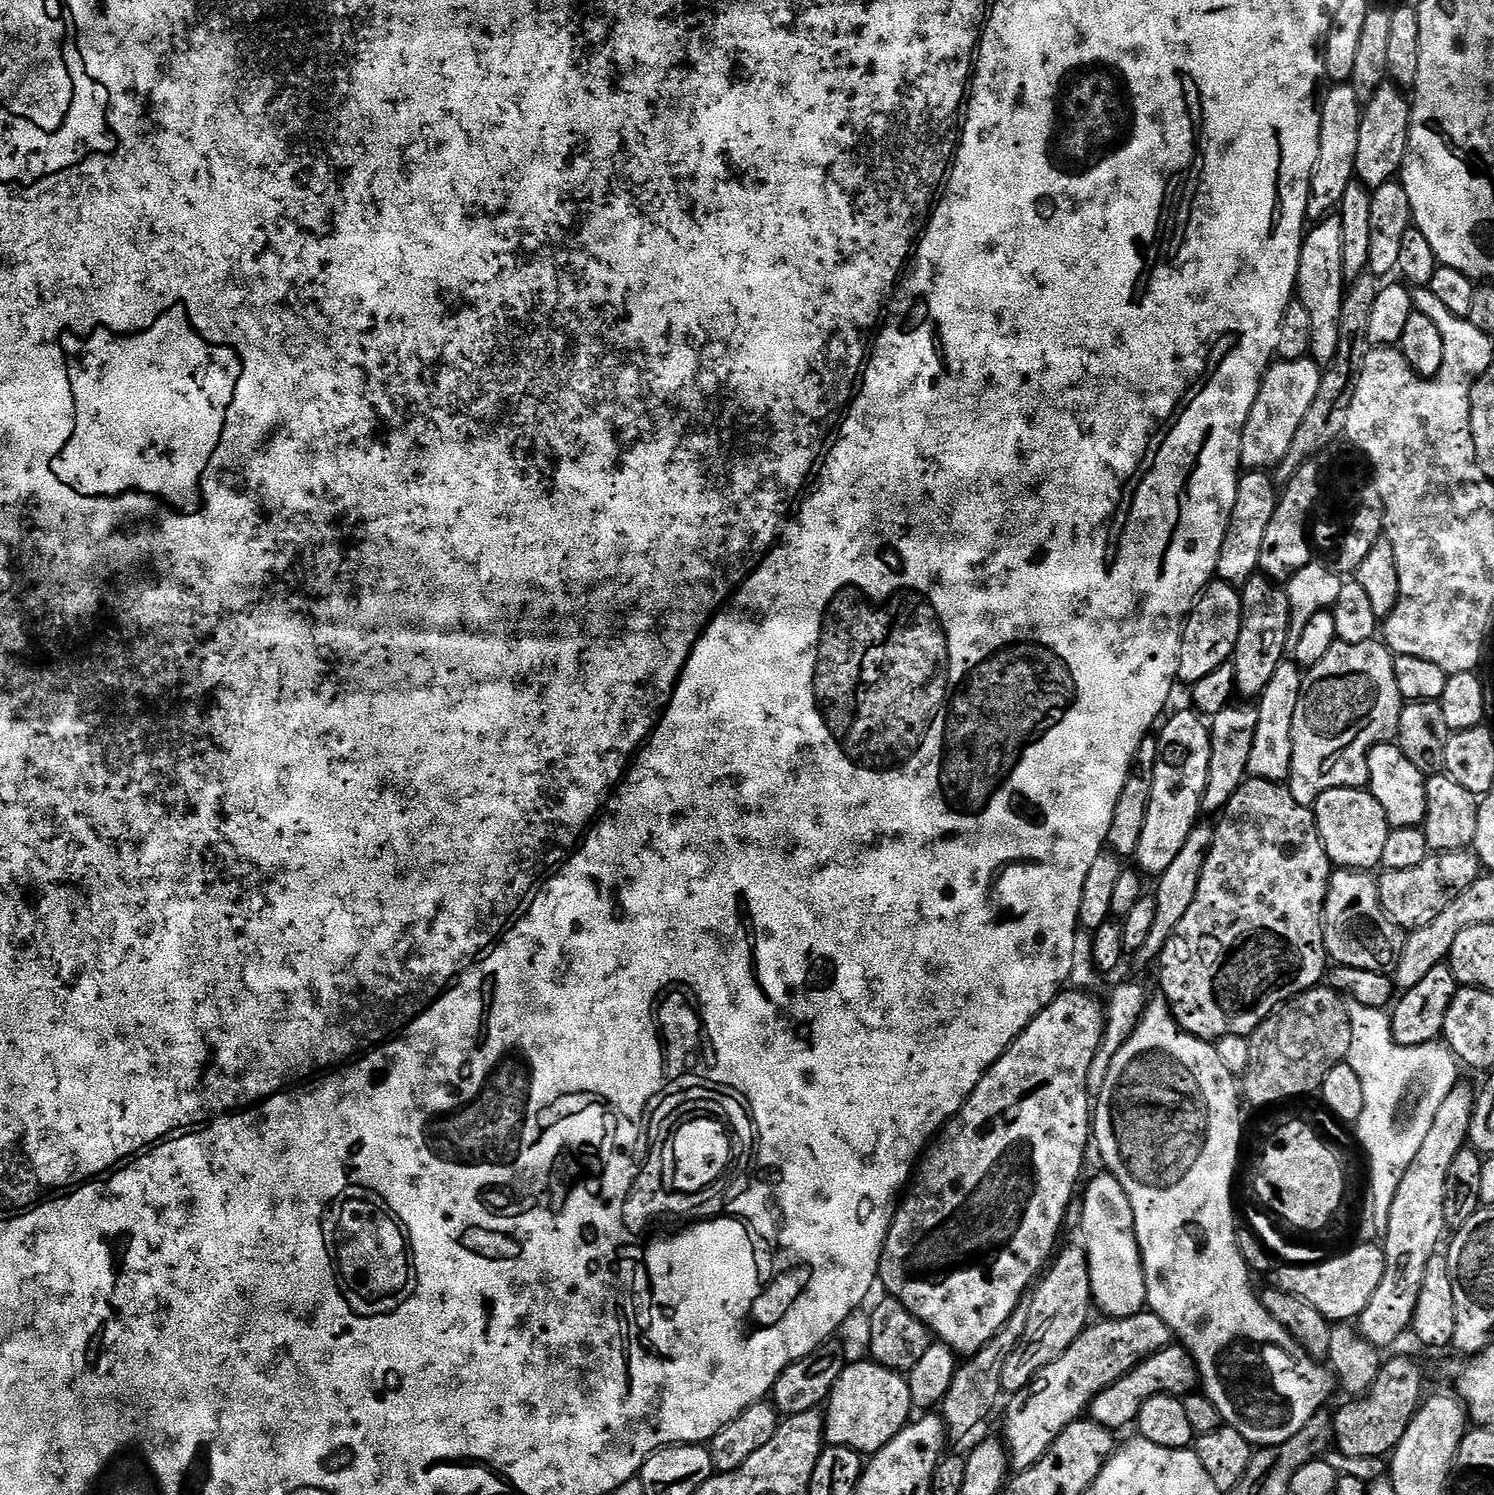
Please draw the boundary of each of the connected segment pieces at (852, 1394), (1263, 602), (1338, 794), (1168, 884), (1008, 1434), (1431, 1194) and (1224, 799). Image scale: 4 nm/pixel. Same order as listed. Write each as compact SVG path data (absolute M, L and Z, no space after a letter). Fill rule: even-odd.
M871 1359L849 1363L832 1387L824 1412L824 1438L829 1445L846 1446L861 1454L880 1452L913 1419L907 1375Z
M1263 574L1252 576L1240 592L1242 602L1242 622L1236 650L1232 653L1230 663L1236 671L1236 692L1244 698L1258 698L1262 690L1274 678L1274 670L1286 658L1290 648L1288 631L1290 630L1290 602L1288 593L1279 583L1273 582Z
M1335 788L1326 790L1314 805L1318 834L1322 838L1322 846L1326 850L1328 859L1340 870L1373 870L1382 865L1382 850L1386 846L1386 838L1390 825L1386 818L1386 810L1372 797L1371 791L1362 788Z
M1205 822L1197 823L1192 829L1190 838L1182 850L1178 850L1178 858L1170 862L1165 872L1155 881L1156 889L1154 895L1156 898L1157 909L1155 911L1154 926L1150 929L1150 935L1146 937L1146 943L1143 944L1142 950L1134 953L1134 960L1140 964L1148 964L1159 957L1161 950L1170 942L1178 922L1182 922L1186 910L1190 910L1190 902L1194 902L1194 894L1198 894L1198 878L1202 878L1202 866L1206 866L1208 857L1208 848L1212 844L1213 825Z
M1147 1310L1134 1314L1130 1318L1121 1320L1104 1318L1101 1321L1101 1324L1093 1323L1085 1328L1084 1333L1058 1359L1050 1362L1050 1366L1042 1366L1042 1370L1038 1370L1033 1380L1009 1399L1012 1401L1004 1412L1002 1443L1013 1469L1023 1470L1034 1466L1034 1462L1038 1462L1044 1457L1046 1450L1050 1450L1058 1434L1062 1434L1066 1426L1070 1426L1087 1413L1096 1395L1109 1388L1114 1382L1118 1382L1118 1378L1137 1368L1143 1360L1150 1358L1155 1352L1161 1352L1162 1349L1167 1348L1174 1340L1166 1322L1162 1322L1162 1318Z
M1457 1082L1450 1094L1446 1094L1442 1106L1438 1106L1433 1114L1430 1130L1426 1130L1422 1146L1418 1146L1418 1154L1414 1154L1414 1162L1406 1166L1406 1174L1402 1174L1398 1182L1398 1190L1388 1211L1388 1225L1382 1234L1386 1270L1382 1274L1382 1282L1378 1282L1378 1290L1374 1290L1374 1298L1370 1298L1370 1304L1358 1317L1361 1336L1375 1348L1387 1350L1403 1332L1409 1331L1426 1266L1430 1258L1437 1255L1440 1235L1446 1232L1442 1218L1446 1174L1450 1172L1454 1158L1458 1158L1458 1154L1468 1144L1470 1118L1474 1114L1475 1105L1474 1088L1464 1082Z
M1252 702L1227 704L1218 715L1211 717L1210 731L1210 770L1206 778L1206 790L1200 803L1201 813L1219 814L1234 798L1234 794L1249 779L1248 763L1250 746L1254 746L1254 730L1258 730L1258 707Z

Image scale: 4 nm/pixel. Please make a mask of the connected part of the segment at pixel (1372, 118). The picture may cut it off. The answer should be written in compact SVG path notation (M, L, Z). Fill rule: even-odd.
M1391 82L1381 85L1363 105L1358 126L1358 154L1354 158L1354 166L1355 179L1365 188L1374 190L1383 184L1393 183L1394 177L1404 165L1411 117L1409 97Z

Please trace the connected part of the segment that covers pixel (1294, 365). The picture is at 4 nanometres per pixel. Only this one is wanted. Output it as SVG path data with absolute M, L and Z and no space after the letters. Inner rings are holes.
M1311 358L1280 360L1269 367L1260 381L1258 398L1254 398L1254 406L1246 418L1244 432L1240 435L1241 469L1272 470L1275 464L1283 465L1298 425L1302 418L1306 418L1306 410L1310 410L1314 394L1318 394L1321 375L1321 365Z

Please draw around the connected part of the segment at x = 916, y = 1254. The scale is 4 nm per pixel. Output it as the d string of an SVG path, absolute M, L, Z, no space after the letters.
M1061 991L1059 996L1052 999L1050 1006L1046 1006L1032 1019L1030 1026L1022 1030L1022 1034L1006 1049L1002 1058L994 1062L994 1066L984 1075L982 1082L978 1082L978 1086L968 1095L968 1100L961 1106L960 1111L940 1129L935 1139L924 1149L915 1165L914 1175L899 1201L884 1243L878 1280L882 1288L884 1284L885 1290L888 1291L885 1293L891 1299L902 1302L902 1306L906 1306L906 1310L910 1310L914 1318L922 1321L939 1343L952 1349L960 1358L967 1358L982 1350L982 1346L986 1346L986 1342L990 1342L990 1338L994 1338L994 1334L998 1334L998 1330L1006 1326L1006 1318L1014 1314L1016 1307L1033 1287L1034 1281L1045 1271L1057 1247L1056 1239L1060 1236L1060 1227L1066 1224L1068 1209L1073 1207L1072 1195L1075 1194L1076 1183L1080 1180L1080 1167L1084 1164L1084 1155L1087 1154L1088 1148L1090 1152L1094 1112L1090 1107L1086 1078L1090 1074L1090 1062L1094 1062L1094 1054L1098 1054L1098 1046L1104 1040L1106 1008L1101 1001L1099 1004L1094 997L1087 996L1084 993L1087 991L1068 991Z

